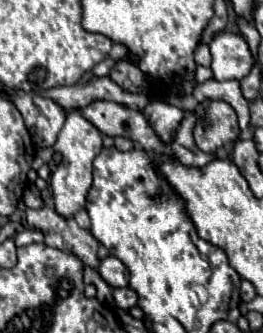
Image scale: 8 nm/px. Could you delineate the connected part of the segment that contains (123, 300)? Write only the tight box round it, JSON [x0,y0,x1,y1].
[112,287,138,309]

